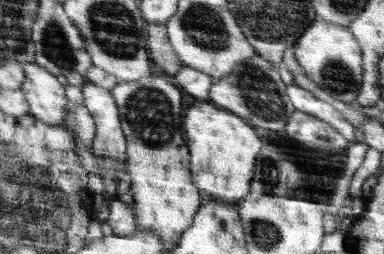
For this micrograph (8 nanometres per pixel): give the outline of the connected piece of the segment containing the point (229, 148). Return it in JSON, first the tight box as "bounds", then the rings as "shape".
{"bounds":[186,103,262,204],"shape":[[[210,103],[190,107],[186,111],[186,143],[190,147],[190,167],[194,167],[192,183],[202,191],[202,195],[206,195],[206,203],[216,201],[235,204],[246,198],[262,141],[242,117]]]}

